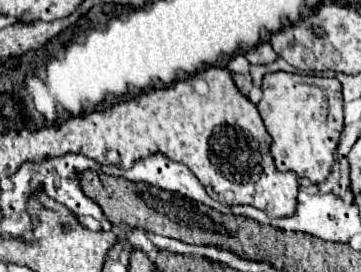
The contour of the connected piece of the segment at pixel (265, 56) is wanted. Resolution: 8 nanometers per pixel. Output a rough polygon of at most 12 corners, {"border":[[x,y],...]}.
{"border":[[269,42],[251,48],[251,64],[269,64],[277,58]]}

